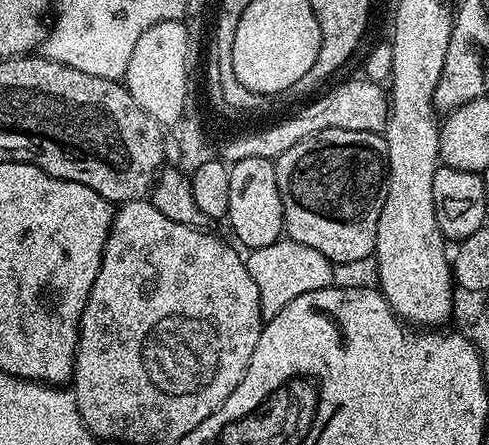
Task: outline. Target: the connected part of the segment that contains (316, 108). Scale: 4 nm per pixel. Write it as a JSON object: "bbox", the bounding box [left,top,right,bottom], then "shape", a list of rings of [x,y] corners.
{"bbox":[218,79,389,163],"shape":[[[360,79],[343,81],[335,85],[324,97],[316,96],[312,105],[304,107],[300,113],[271,125],[268,129],[259,129],[256,133],[243,133],[240,137],[231,137],[220,147],[218,156],[228,163],[241,159],[269,159],[275,161],[289,147],[301,143],[301,139],[317,135],[326,129],[341,131],[369,131],[383,133],[389,116],[389,93],[380,82]]]}

